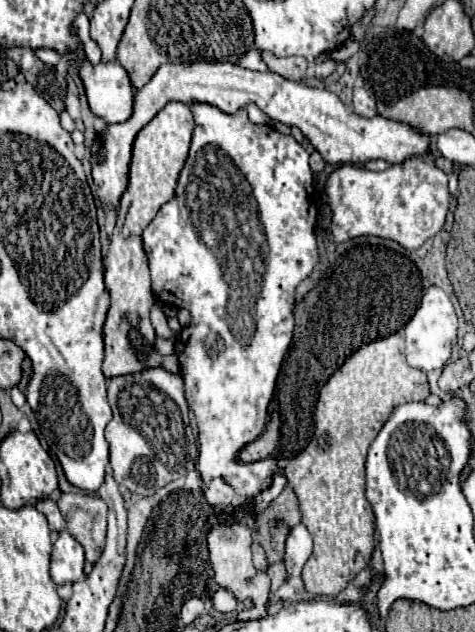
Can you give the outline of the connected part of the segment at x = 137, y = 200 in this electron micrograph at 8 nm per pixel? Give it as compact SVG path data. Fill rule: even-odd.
M171 101L167 103L139 133L133 141L133 157L129 163L129 183L125 195L121 197L117 225L111 235L109 253L104 260L105 285L111 293L111 307L103 327L105 339L105 359L103 373L105 377L117 377L143 367L155 367L163 363L163 357L155 351L155 331L149 321L153 307L151 281L147 255L143 249L143 229L151 223L159 207L173 199L179 173L189 153L191 133L193 133L193 115L185 103Z

